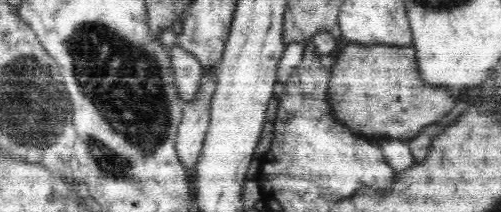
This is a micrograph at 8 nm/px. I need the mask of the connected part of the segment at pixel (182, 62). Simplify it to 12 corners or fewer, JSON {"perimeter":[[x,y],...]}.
{"perimeter":[[173,46],[175,85],[186,102],[196,98],[203,66],[192,53]]}

